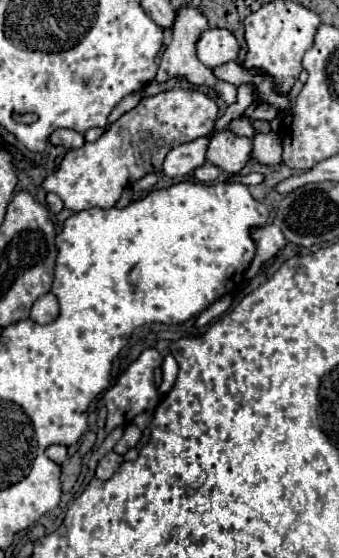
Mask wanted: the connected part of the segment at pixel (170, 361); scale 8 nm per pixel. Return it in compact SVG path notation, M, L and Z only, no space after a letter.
M168 354L168 356L164 358L162 372L164 372L164 380L162 380L160 392L162 392L162 394L166 394L166 392L172 388L174 380L176 380L176 372L178 372L178 364L176 364L176 360L174 360L174 356L172 356L172 354Z

